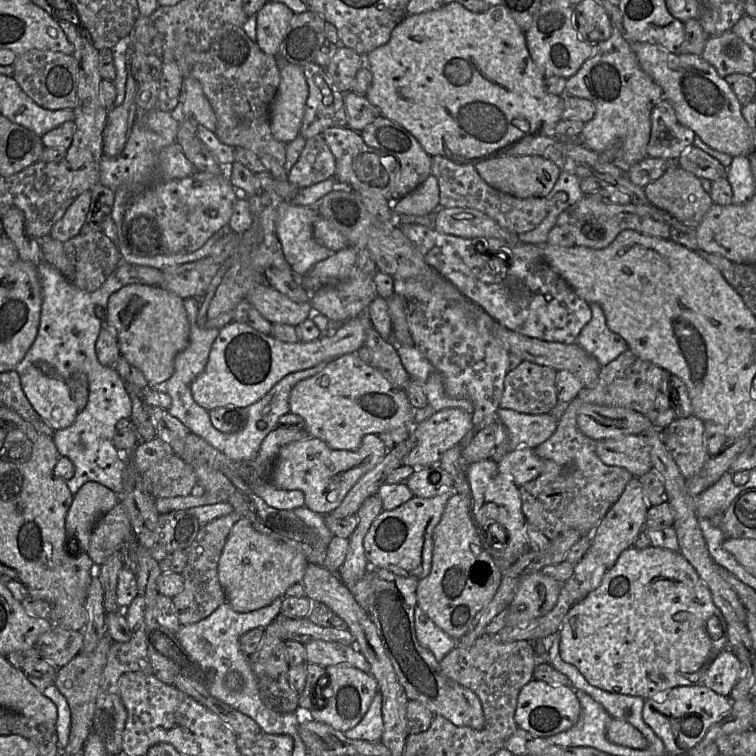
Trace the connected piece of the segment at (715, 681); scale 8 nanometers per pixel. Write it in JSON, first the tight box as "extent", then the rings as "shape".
{"extent":[703,649,741,697],"shape":[[[731,649],[722,651],[712,662],[705,675],[703,685],[717,694],[729,697],[738,681],[741,664]]]}

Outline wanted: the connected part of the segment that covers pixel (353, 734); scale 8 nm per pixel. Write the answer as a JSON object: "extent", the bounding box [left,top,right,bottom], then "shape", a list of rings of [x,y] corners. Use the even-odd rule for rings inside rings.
{"extent":[343,691,383,742],"shape":[[[377,691],[362,720],[353,728],[343,732],[350,739],[380,742],[383,733],[382,696]]]}

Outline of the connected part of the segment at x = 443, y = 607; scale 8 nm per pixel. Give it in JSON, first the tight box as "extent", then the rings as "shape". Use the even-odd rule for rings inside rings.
{"extent":[417,493,502,641],"shape":[[[455,493],[447,501],[441,520],[433,532],[433,556],[430,574],[418,581],[417,606],[455,641],[468,634],[476,617],[495,597],[502,572],[483,548],[471,514],[469,497]]]}

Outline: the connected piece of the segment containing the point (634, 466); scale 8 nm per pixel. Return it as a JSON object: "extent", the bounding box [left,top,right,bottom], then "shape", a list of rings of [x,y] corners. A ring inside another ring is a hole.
{"extent":[596,435,653,478],"shape":[[[644,435],[597,441],[596,453],[604,464],[622,467],[637,478],[653,470],[651,447]]]}

